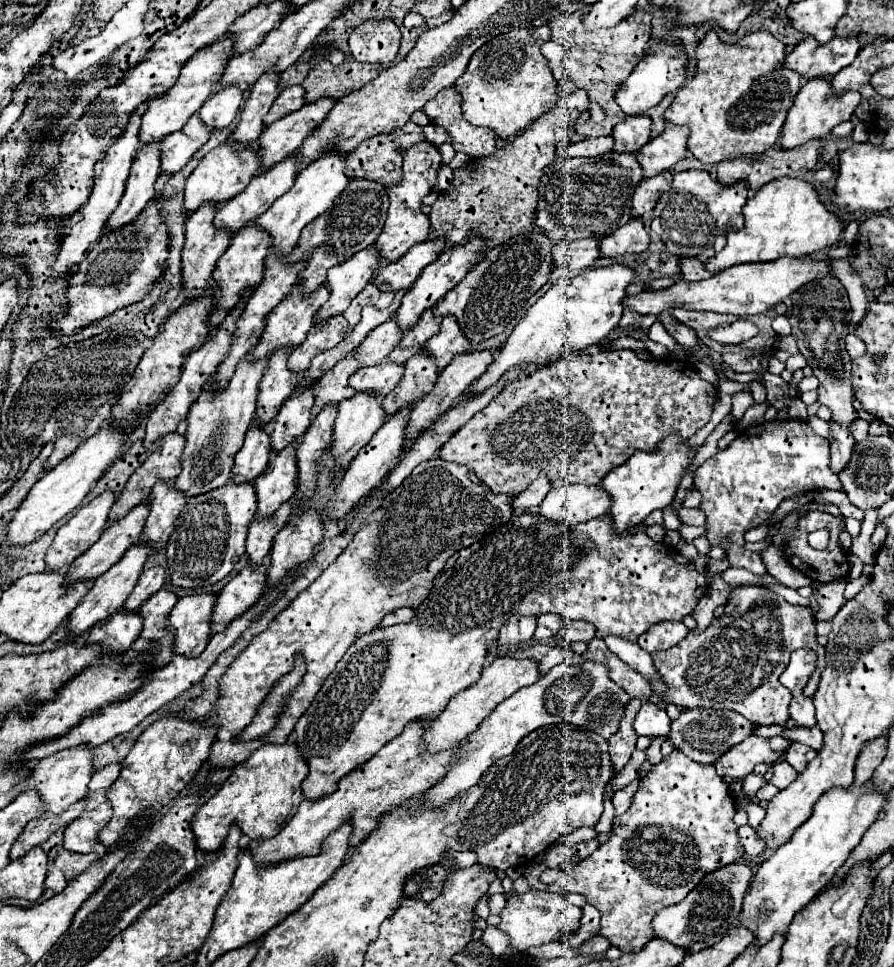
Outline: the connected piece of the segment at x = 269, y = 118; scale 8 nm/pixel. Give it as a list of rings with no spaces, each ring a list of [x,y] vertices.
[[[297,84],[297,86],[285,88],[285,90],[279,94],[279,98],[275,100],[275,104],[271,106],[271,110],[267,112],[267,116],[263,118],[265,126],[273,124],[277,118],[283,118],[283,116],[287,116],[287,114],[299,110],[303,104],[305,104],[305,92],[303,92],[303,86]]]

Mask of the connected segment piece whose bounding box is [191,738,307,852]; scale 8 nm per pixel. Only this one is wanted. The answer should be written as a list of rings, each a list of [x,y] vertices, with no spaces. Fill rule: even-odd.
[[[289,738],[285,744],[263,744],[263,748],[255,750],[243,764],[235,766],[231,770],[231,776],[225,784],[221,784],[215,796],[211,796],[195,812],[191,828],[197,838],[197,848],[205,852],[217,850],[223,844],[233,822],[251,840],[275,836],[291,816],[293,808],[297,808],[305,798],[301,790],[301,782],[305,776],[307,762],[299,754],[293,738]]]

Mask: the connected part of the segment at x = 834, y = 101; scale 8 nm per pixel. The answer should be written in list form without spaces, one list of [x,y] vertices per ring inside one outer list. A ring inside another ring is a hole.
[[[827,78],[809,80],[807,84],[801,86],[799,94],[795,96],[793,106],[787,112],[787,120],[785,120],[785,126],[783,126],[779,146],[795,148],[799,144],[805,144],[811,138],[827,136],[837,124],[841,124],[845,120],[851,120],[855,108],[859,106],[859,98],[861,98],[861,94],[855,94],[855,92],[847,92],[847,94],[841,94],[841,96],[833,94],[831,82]]]

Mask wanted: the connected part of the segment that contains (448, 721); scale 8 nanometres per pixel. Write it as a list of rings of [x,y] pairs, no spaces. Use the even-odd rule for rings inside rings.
[[[511,656],[495,658],[489,666],[483,668],[483,674],[481,674],[479,682],[475,682],[469,688],[465,688],[457,696],[453,696],[449,700],[447,708],[431,722],[429,730],[425,732],[425,746],[427,746],[427,750],[431,750],[431,752],[445,750],[445,748],[461,742],[465,736],[469,736],[471,732],[477,730],[479,722],[485,716],[489,716],[491,710],[499,702],[503,702],[505,698],[509,698],[519,688],[531,686],[537,678],[539,678],[539,666],[533,662],[533,658],[511,658]]]

